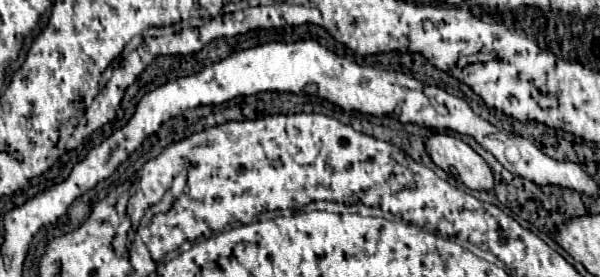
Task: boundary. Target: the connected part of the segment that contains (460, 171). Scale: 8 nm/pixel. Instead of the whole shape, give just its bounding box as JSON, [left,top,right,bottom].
[427,134,495,190]

